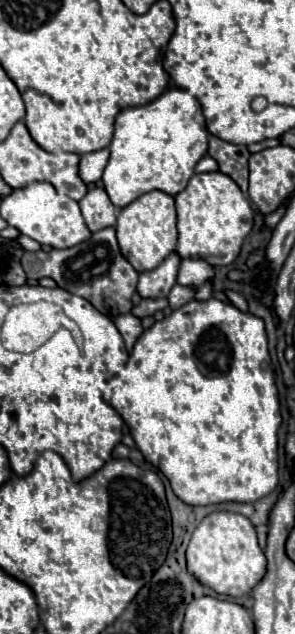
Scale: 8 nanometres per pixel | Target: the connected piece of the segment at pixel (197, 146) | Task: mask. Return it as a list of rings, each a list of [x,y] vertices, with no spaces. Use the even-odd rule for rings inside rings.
[[[169,88],[145,106],[125,108],[117,114],[111,140],[111,158],[103,172],[103,184],[117,208],[131,204],[145,192],[161,190],[179,194],[193,176],[195,164],[207,154],[209,132],[199,100],[181,88]]]

